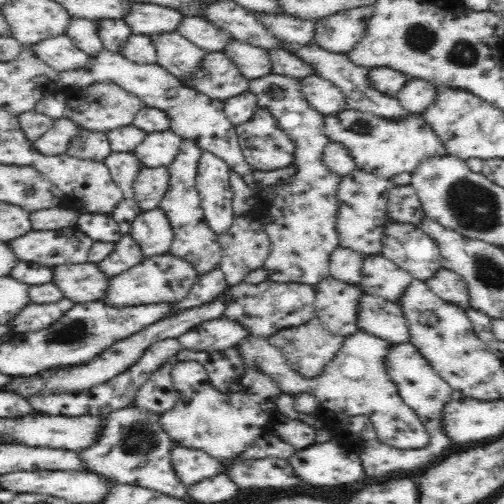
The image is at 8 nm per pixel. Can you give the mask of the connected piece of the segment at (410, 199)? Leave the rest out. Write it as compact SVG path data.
M395 185L390 190L387 211L391 220L397 221L402 225L419 226L425 218L425 212L420 199L411 185Z

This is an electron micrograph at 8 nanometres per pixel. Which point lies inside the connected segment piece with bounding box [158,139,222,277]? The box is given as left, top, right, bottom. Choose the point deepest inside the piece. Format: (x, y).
(193, 241)

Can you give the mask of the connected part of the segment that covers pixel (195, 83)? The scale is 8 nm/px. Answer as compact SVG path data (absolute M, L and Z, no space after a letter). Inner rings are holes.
M209 51L204 54L200 66L196 66L181 82L212 99L226 102L248 91L249 78L242 75L222 51Z

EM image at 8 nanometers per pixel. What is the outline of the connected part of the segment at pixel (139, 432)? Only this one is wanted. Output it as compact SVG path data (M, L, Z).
M135 405L106 414L106 424L98 436L100 440L78 452L78 456L84 458L84 468L112 482L152 488L174 498L184 498L186 486L174 472L171 463L171 450L176 446L176 442L160 424L161 415Z

